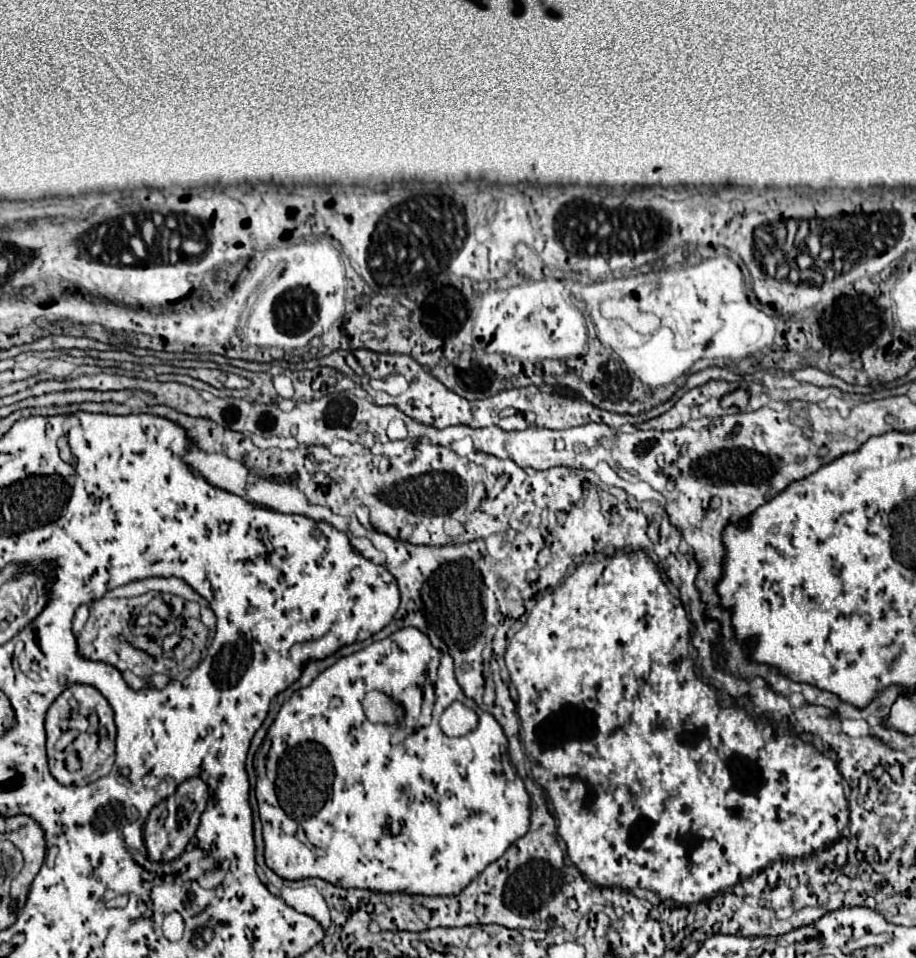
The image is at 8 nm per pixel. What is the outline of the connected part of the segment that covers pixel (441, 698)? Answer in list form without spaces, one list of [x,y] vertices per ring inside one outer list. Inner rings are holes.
[[[416,627],[398,629],[396,633],[392,633],[390,637],[382,639],[382,641],[376,641],[376,643],[372,643],[372,645],[368,645],[368,647],[364,647],[364,649],[348,655],[348,657],[340,657],[334,665],[324,669],[308,687],[296,691],[282,705],[274,723],[270,725],[268,735],[266,735],[262,747],[258,749],[256,757],[254,757],[254,767],[256,767],[256,775],[258,775],[256,799],[258,799],[262,831],[264,831],[266,865],[274,873],[282,875],[282,879],[290,879],[290,881],[306,879],[306,877],[320,877],[324,881],[330,881],[332,885],[338,885],[338,887],[344,887],[344,889],[358,887],[358,889],[370,889],[370,891],[376,891],[376,893],[406,893],[406,895],[434,895],[434,897],[436,895],[458,895],[476,875],[480,875],[490,863],[500,859],[504,855],[504,851],[516,839],[526,835],[528,825],[530,825],[530,797],[526,795],[522,779],[516,775],[516,769],[510,765],[510,761],[506,757],[506,737],[504,737],[502,727],[498,725],[498,721],[490,713],[484,713],[472,699],[468,699],[462,691],[458,691],[452,657],[438,651],[436,647],[432,647],[430,639],[422,631],[418,631]],[[434,657],[438,659],[436,681],[434,681],[436,703],[434,703],[432,723],[428,727],[418,725],[422,695],[406,695],[406,705],[404,705],[406,719],[402,721],[402,725],[374,725],[366,719],[366,715],[362,711],[362,699],[368,691],[378,689],[378,691],[390,693],[390,691],[396,691],[400,687],[398,685],[400,679],[406,687],[406,683],[410,683],[416,675],[424,673],[428,677],[428,667],[430,667]],[[454,701],[460,701],[462,705],[474,709],[476,715],[478,715],[478,727],[474,731],[470,731],[466,737],[446,737],[438,727],[440,713]]]

